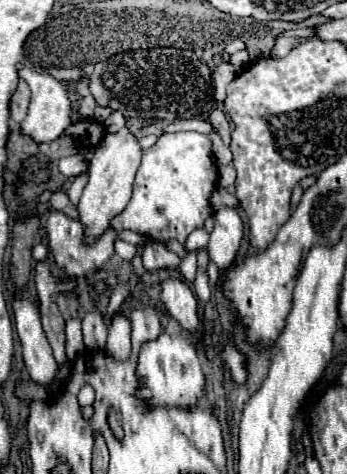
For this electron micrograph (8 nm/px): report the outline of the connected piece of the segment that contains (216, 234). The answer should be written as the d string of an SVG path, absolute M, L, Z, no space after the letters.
M220 208L214 212L216 226L208 240L208 258L220 270L230 264L244 238L244 222L234 208Z

